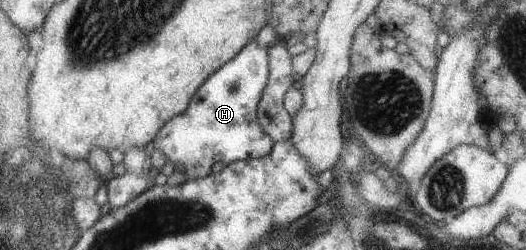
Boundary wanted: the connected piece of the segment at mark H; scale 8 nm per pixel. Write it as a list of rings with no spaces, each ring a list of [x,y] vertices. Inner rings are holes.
[[[252,38],[238,54],[234,55],[234,58],[219,66],[204,80],[200,88],[194,92],[194,96],[190,98],[186,110],[182,114],[172,116],[153,138],[154,148],[172,164],[173,170],[182,172],[187,180],[206,177],[211,173],[211,166],[214,163],[227,165],[236,160],[260,158],[272,150],[273,140],[268,134],[264,134],[264,130],[256,120],[257,104],[269,75],[266,50],[268,46],[258,45],[256,38]]]

